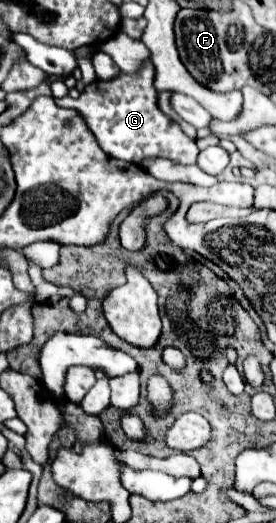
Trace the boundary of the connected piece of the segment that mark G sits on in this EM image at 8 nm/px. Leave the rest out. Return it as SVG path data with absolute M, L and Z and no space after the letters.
M147 63L139 75L127 75L119 73L111 81L93 81L89 83L83 93L77 99L61 97L57 99L59 107L77 109L91 131L95 133L95 139L99 147L121 161L129 163L141 163L151 157L169 159L179 165L193 165L197 159L197 145L193 139L189 139L181 127L171 121L161 109L157 107L157 91L153 87L153 65Z

